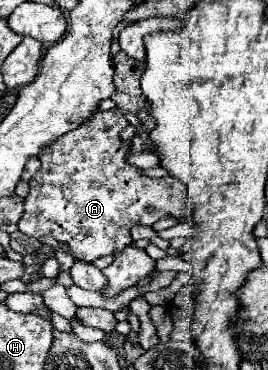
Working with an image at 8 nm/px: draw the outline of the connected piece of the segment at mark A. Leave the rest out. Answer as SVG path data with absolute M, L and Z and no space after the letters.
M119 108L97 110L81 128L43 150L39 156L41 168L29 180L31 190L19 220L23 234L33 238L53 236L57 242L69 244L73 258L93 262L125 250L131 244L133 226L153 226L167 216L191 216L183 182L173 176L149 178L141 168L127 162L129 146L119 136L127 124Z

